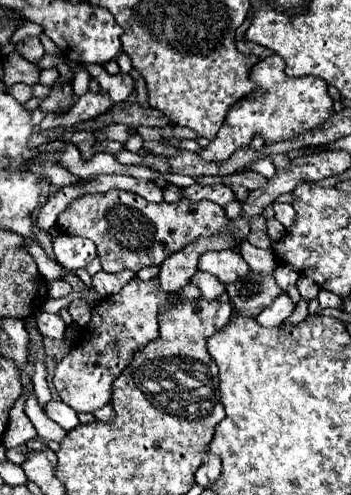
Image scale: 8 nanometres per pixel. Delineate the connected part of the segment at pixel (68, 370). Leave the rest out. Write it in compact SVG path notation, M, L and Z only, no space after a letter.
M130 280L120 292L106 296L92 308L90 322L82 328L80 344L76 344L56 366L54 386L62 402L74 408L76 412L94 412L112 400L112 382L116 374L122 374L124 368L132 362L134 354L144 348L148 342L160 336L158 332L158 314L168 308L170 302L178 300L198 300L200 290L188 282L182 290L166 294L158 290L158 280Z

